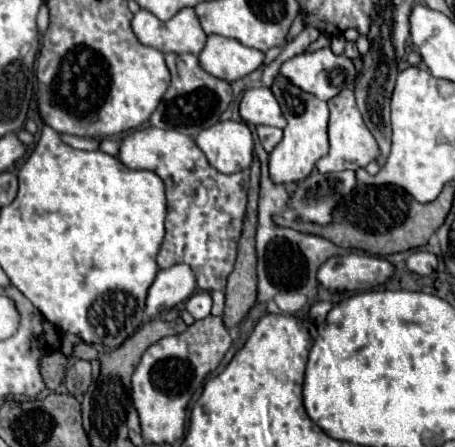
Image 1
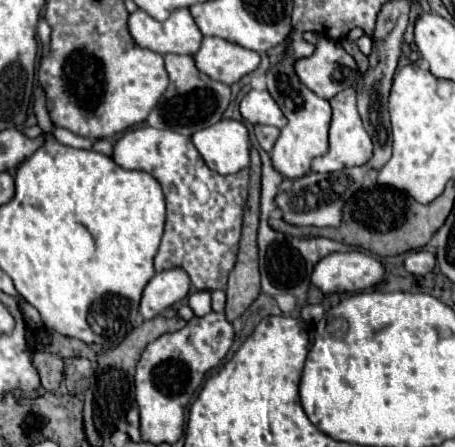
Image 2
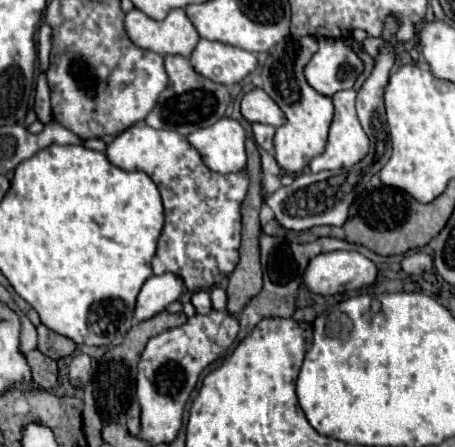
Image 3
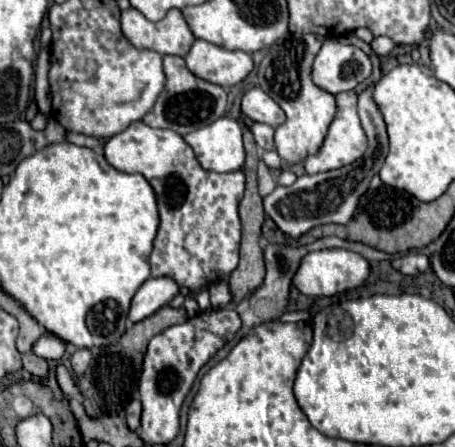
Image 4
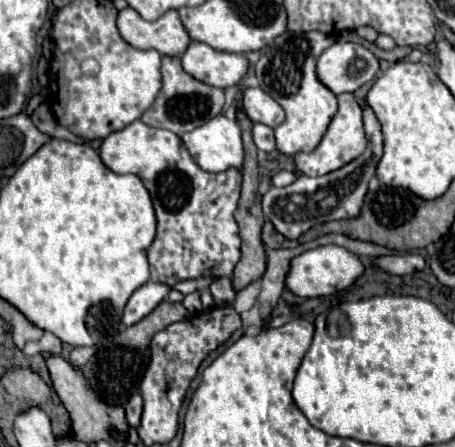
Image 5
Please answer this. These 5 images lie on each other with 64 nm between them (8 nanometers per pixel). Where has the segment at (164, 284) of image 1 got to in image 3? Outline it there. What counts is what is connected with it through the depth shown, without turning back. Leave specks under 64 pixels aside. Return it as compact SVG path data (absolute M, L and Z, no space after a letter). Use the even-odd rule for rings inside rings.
M164 272L164 276L150 276L138 294L134 316L138 320L156 316L168 304L176 302L184 290L184 280L180 280L180 276L172 276L172 272Z

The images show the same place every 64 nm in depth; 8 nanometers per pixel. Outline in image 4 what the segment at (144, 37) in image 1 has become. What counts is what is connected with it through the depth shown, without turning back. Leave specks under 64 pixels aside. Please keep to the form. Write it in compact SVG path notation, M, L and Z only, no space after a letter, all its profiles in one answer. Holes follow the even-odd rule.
M128 8L122 12L122 32L136 48L176 56L186 56L196 40L180 10L170 10L166 18L150 22L136 8Z

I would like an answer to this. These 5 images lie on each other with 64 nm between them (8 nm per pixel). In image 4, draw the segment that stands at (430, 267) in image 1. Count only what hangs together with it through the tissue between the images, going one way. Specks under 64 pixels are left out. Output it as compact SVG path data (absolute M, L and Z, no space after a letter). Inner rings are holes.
M406 254L392 262L392 266L402 274L420 274L430 268L430 260L424 254Z

